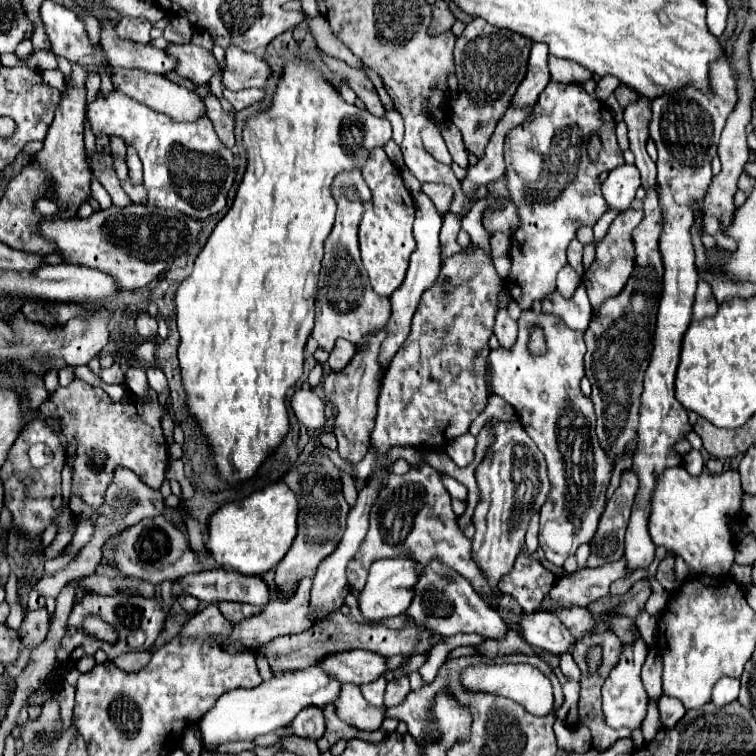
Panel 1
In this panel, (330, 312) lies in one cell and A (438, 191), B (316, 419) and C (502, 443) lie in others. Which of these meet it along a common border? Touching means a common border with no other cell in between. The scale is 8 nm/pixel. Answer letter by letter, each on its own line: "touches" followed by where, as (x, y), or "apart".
A: apart
B: apart
C: apart

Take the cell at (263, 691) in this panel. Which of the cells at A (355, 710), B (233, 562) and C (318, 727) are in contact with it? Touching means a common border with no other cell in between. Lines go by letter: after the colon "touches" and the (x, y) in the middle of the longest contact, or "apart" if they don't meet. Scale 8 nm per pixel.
A: touches (338, 694)
B: apart
C: touches (301, 709)

